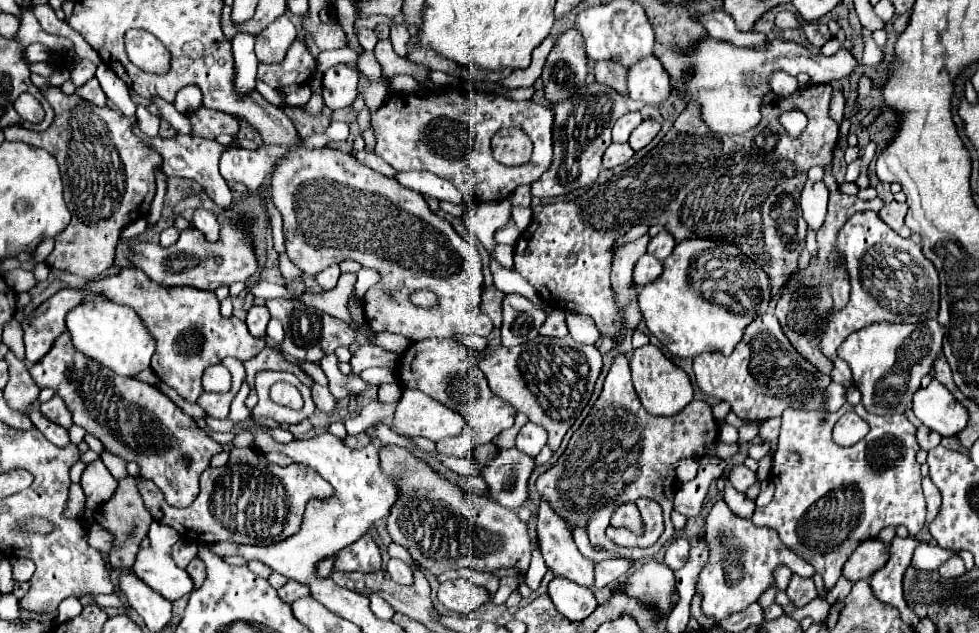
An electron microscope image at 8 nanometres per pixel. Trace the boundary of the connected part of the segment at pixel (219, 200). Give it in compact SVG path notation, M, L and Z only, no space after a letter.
M136 127L136 133L138 133L138 137L142 137L146 143L150 143L162 155L162 159L164 159L162 173L166 177L186 177L186 179L194 179L216 201L218 207L232 205L232 191L228 189L226 181L218 173L218 159L222 155L222 151L226 151L228 147L220 145L214 139L204 139L204 137L196 137L196 135L174 135L172 139L162 139L162 137L148 139L146 135L140 133L138 127Z

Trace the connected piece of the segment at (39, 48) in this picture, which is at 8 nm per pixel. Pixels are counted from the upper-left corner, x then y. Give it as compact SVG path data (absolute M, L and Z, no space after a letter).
M40 43L29 45L25 52L29 63L47 62L50 56L50 50Z

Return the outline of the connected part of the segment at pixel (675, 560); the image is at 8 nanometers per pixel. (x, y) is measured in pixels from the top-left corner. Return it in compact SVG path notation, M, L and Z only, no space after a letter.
M676 537L676 539L668 545L668 549L666 549L666 559L664 559L664 563L666 563L672 571L678 571L678 569L686 563L688 555L690 555L690 541L688 541L686 537Z

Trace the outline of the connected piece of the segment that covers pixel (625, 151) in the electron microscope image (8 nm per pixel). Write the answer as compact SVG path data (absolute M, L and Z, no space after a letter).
M612 143L606 153L604 153L604 167L606 169L612 169L616 165L622 165L626 163L630 157L634 155L634 149L630 145L618 145L618 143Z

